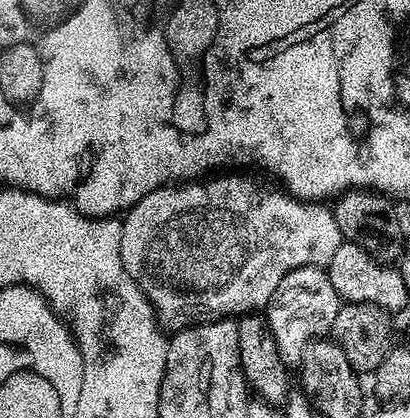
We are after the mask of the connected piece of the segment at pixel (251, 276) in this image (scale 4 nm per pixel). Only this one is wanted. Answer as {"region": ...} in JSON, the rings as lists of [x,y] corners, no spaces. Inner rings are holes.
{"region":[[[218,175],[215,181],[211,179],[195,179],[189,183],[171,183],[163,185],[162,188],[152,191],[148,195],[144,195],[144,199],[140,199],[129,211],[121,218],[123,234],[120,240],[120,259],[122,265],[126,268],[126,273],[129,275],[131,281],[138,286],[146,295],[146,300],[150,303],[150,308],[154,310],[154,316],[163,330],[169,331],[171,334],[176,334],[181,329],[189,329],[191,325],[197,325],[203,321],[220,321],[223,319],[237,319],[243,315],[254,315],[259,311],[265,310],[266,304],[272,299],[272,295],[276,291],[276,287],[280,287],[280,279],[284,279],[284,275],[288,275],[288,271],[296,271],[296,267],[304,267],[305,265],[316,265],[325,267],[330,264],[332,255],[336,255],[336,247],[340,247],[344,242],[340,235],[340,227],[336,227],[336,219],[333,212],[325,204],[315,203],[313,201],[300,201],[297,197],[293,197],[285,189],[279,187],[277,184],[265,185],[262,181],[253,181],[250,177],[222,177],[226,175]]]}

